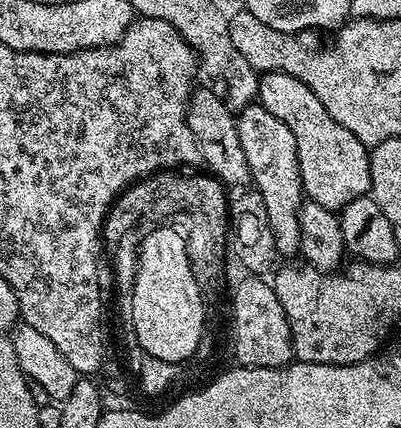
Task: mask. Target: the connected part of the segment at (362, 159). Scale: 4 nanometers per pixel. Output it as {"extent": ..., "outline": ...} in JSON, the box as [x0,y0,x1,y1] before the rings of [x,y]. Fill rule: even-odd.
{"extent":[258,73,371,213],"outline":[[[267,73],[260,78],[258,102],[277,121],[285,121],[297,143],[297,161],[306,198],[336,213],[371,189],[371,156],[360,139],[345,125],[333,121],[317,97],[291,75]]]}

